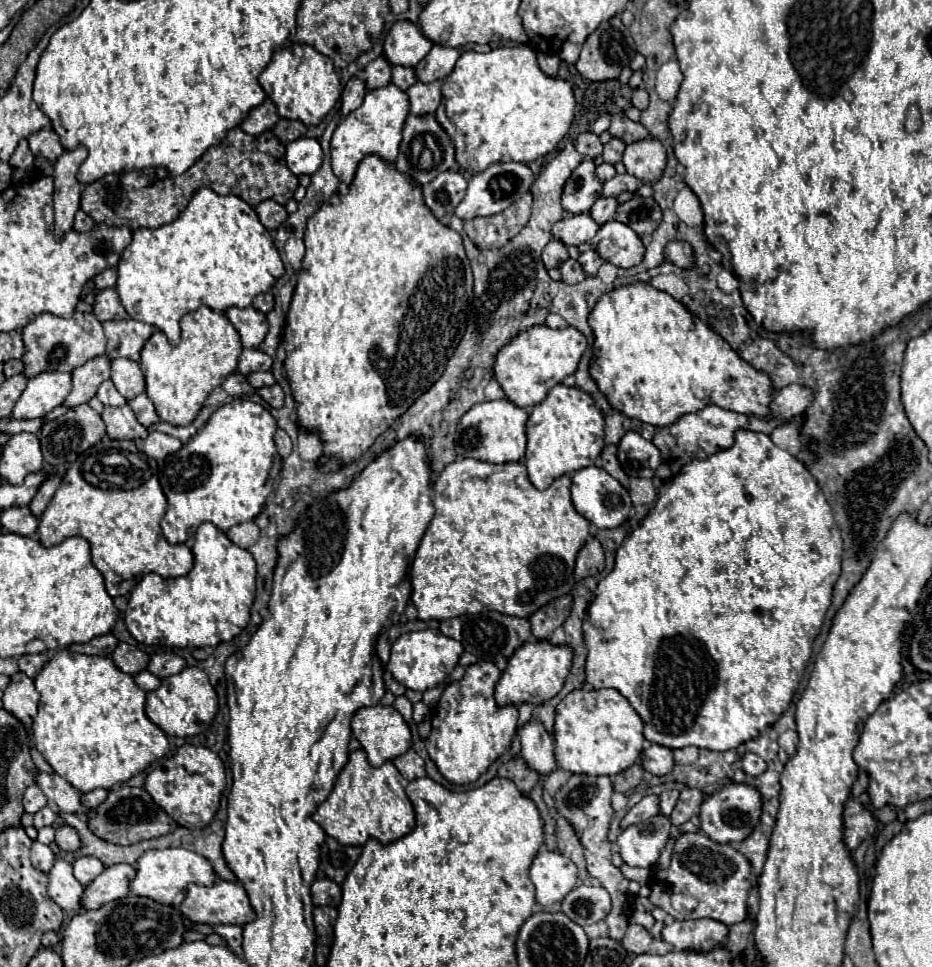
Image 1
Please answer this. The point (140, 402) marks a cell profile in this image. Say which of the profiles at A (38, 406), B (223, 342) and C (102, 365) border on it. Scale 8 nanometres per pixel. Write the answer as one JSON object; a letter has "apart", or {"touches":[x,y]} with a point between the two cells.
{"A":"apart","B":{"touches":[153,405]},"C":"apart"}

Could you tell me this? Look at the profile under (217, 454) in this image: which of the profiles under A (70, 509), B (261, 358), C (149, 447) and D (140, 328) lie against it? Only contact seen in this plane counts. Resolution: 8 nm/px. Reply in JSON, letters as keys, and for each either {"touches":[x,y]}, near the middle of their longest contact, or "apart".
{"A":{"touches":[165,510]},"B":"apart","C":{"touches":[171,453]},"D":"apart"}

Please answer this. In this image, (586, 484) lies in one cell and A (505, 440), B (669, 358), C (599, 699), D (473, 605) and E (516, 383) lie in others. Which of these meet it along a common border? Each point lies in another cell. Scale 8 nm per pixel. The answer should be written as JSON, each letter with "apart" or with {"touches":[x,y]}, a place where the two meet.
{"A":"apart","B":"apart","C":"apart","D":{"touches":[575,506]},"E":"apart"}

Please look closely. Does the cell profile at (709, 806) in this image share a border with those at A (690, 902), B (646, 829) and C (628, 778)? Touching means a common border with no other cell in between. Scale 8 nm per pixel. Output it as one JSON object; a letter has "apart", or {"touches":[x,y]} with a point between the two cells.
{"A":{"touches":[713,839]},"B":"apart","C":"apart"}

